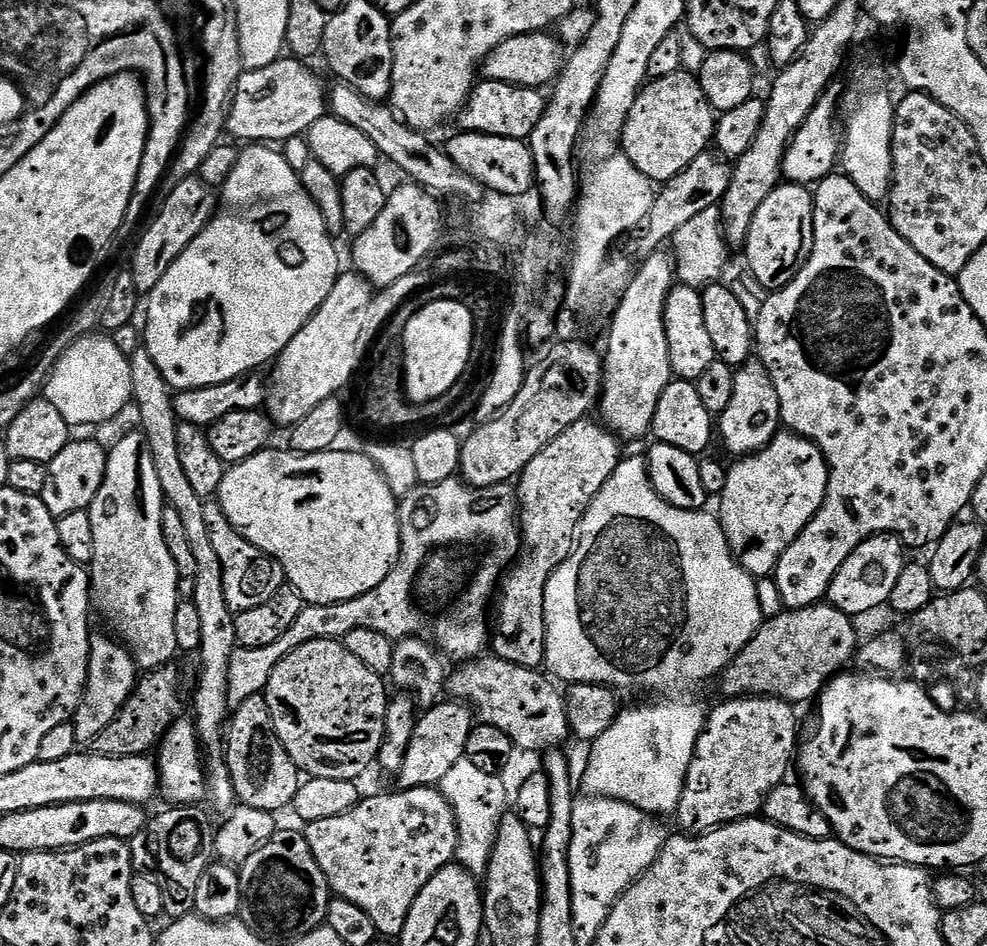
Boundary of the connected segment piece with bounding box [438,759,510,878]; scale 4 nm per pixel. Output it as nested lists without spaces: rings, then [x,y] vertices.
[[[459,760],[446,778],[438,786],[446,802],[452,807],[452,813],[458,826],[458,846],[456,860],[465,872],[480,878],[485,875],[488,866],[488,856],[495,846],[497,824],[510,808],[510,792],[504,789],[500,776],[491,776],[478,770],[474,762]]]

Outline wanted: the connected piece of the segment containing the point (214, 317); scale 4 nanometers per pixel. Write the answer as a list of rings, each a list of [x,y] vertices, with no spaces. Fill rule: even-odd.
[[[260,142],[245,148],[248,149],[240,152],[240,158],[230,178],[219,193],[216,215],[206,226],[206,230],[202,230],[202,234],[198,234],[198,238],[194,238],[194,242],[190,242],[190,246],[182,250],[182,254],[172,263],[170,270],[166,270],[162,282],[158,282],[158,286],[154,286],[154,290],[146,296],[148,325],[143,325],[142,328],[142,344],[148,349],[150,358],[154,358],[158,370],[162,370],[166,382],[174,390],[218,386],[222,382],[230,382],[239,376],[255,373],[267,360],[268,363],[275,361],[280,351],[294,338],[294,334],[298,334],[298,330],[307,326],[309,318],[319,310],[322,302],[326,302],[330,290],[336,284],[336,277],[342,271],[340,260],[336,257],[337,245],[326,230],[326,222],[322,222],[322,214],[318,214],[318,206],[314,206],[310,194],[306,194],[300,181],[300,173],[290,170],[283,151],[276,149],[275,152],[272,149],[275,147],[265,146]]]

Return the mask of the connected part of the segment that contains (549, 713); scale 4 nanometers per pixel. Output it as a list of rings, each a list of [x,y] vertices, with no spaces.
[[[481,658],[457,667],[460,669],[447,677],[447,695],[473,709],[479,723],[498,726],[519,751],[521,748],[524,752],[543,754],[564,746],[560,744],[570,740],[570,729],[564,696],[555,688],[557,685],[543,671],[523,668],[499,658],[488,659]]]

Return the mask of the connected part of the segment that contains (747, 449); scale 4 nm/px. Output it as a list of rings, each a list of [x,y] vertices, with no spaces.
[[[752,358],[735,369],[734,395],[730,398],[730,406],[718,418],[718,436],[733,452],[733,457],[743,458],[762,451],[781,431],[780,403],[778,390],[774,390],[774,382],[764,369],[759,359]]]

